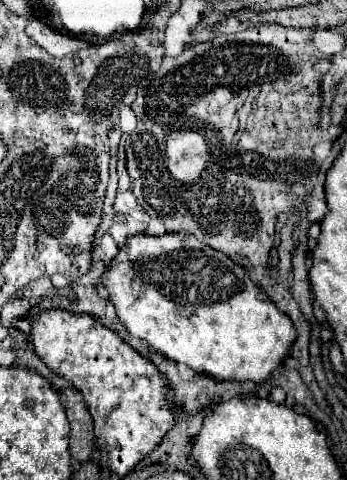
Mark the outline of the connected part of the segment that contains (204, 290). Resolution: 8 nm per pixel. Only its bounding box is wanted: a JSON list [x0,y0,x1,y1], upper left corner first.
[103,233,295,383]

